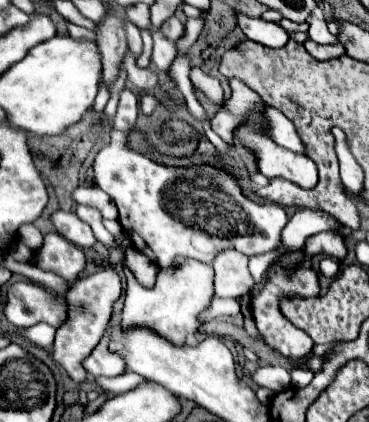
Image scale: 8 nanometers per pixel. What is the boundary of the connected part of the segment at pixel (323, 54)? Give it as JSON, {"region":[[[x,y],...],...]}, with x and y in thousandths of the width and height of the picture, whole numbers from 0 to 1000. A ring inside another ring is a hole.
{"region":[[[846,95],[824,100],[824,114],[856,137],[856,142],[894,142],[894,137],[916,137],[932,128],[932,109],[927,104],[905,104],[905,109],[867,109]]]}

